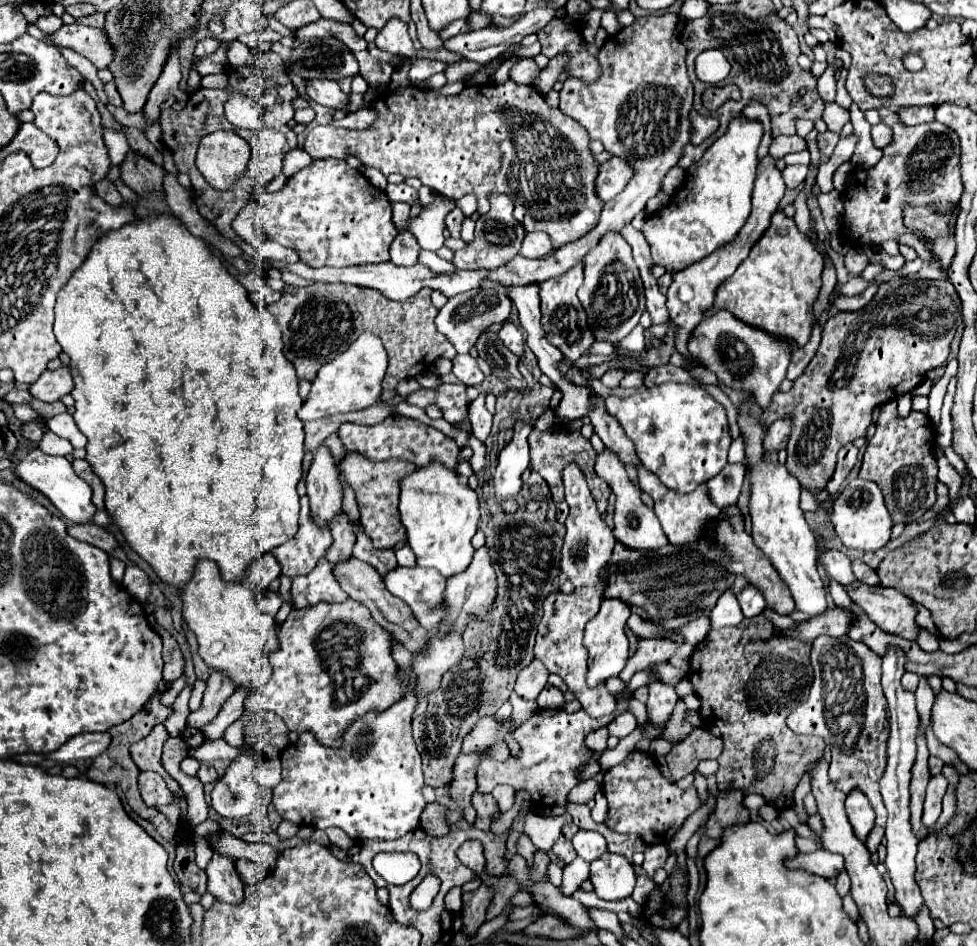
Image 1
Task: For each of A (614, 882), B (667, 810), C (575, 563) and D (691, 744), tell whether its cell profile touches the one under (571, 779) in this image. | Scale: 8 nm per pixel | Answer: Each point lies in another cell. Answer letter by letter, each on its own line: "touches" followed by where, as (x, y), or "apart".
A: touches (619, 854)
B: touches (625, 833)
C: touches (595, 717)
D: apart

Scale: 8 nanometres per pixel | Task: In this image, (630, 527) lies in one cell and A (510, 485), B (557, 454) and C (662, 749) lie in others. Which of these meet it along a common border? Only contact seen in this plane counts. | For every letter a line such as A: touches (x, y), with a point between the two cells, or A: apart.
A: apart
B: touches (600, 476)
C: apart

